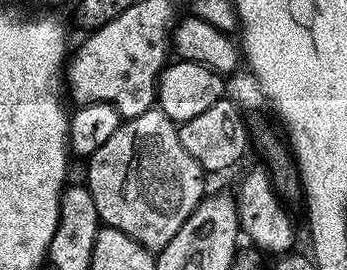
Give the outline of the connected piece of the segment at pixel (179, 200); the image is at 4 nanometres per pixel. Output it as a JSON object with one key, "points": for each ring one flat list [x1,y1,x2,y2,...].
{"points":[[157,106,150,108,143,115,138,115,137,118,123,120,119,129,102,144,101,150,91,155,86,164,85,185,93,196,100,221,116,233,125,228,125,238,129,235,129,230,135,230,135,242,150,250,161,250,171,241,173,234,177,234,177,230,185,226,185,222,206,193,204,186,207,174,195,159,190,158,189,152,181,144,175,122,168,119]]}

